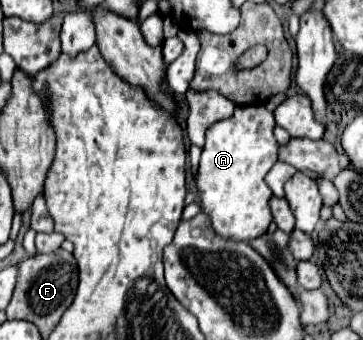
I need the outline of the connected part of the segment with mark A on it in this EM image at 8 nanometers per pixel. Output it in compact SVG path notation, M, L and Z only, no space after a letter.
M247 105L247 107L235 107L235 113L229 119L223 119L211 125L211 129L207 129L199 171L195 175L195 185L201 199L201 211L209 215L213 231L225 241L249 243L267 233L271 225L271 211L269 211L271 189L265 183L265 175L277 161L279 143L273 135L273 125L275 125L273 111L269 111L265 105Z

